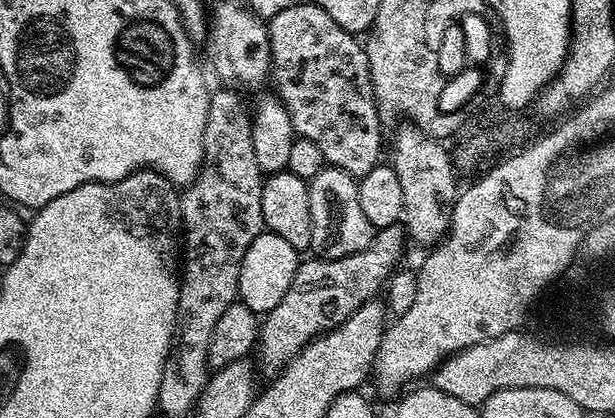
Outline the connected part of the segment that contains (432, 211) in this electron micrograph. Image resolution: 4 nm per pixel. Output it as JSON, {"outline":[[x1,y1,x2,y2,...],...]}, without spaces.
{"outline":[[405,124,405,127,393,138,391,165,395,176,399,176,399,184,403,187,403,208,405,209,403,225,405,232,412,241,414,238,415,241,422,242,425,248,436,246,445,237,445,233,449,230,449,215,451,213,447,204,456,202,459,193,456,178,458,175,455,173,450,151,448,149,445,151,445,146,444,141,433,138,429,134,424,134,419,127,412,124]]}

